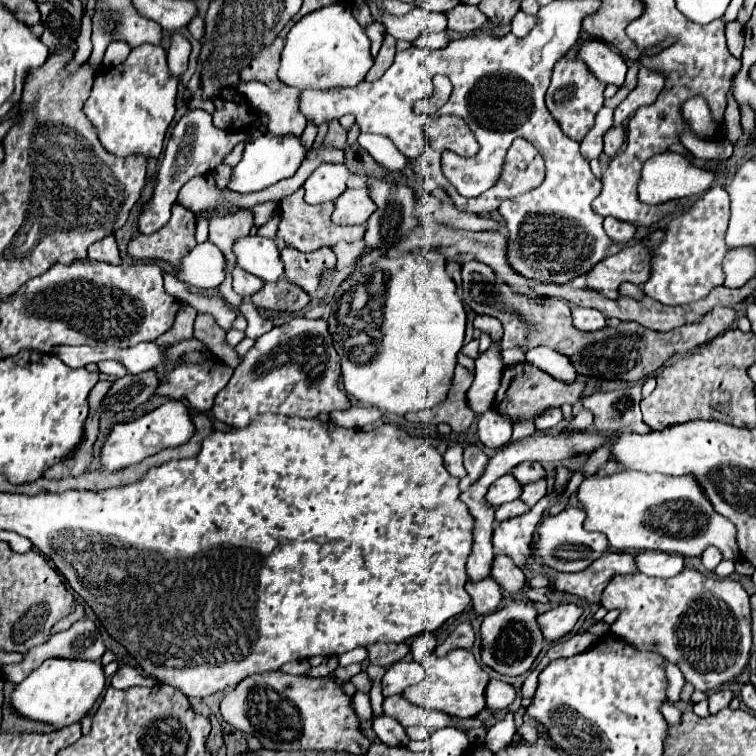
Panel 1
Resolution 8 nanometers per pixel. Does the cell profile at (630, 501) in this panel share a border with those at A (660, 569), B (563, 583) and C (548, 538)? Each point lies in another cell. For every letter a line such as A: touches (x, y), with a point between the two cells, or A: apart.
A: touches (660, 550)
B: touches (624, 551)
C: touches (593, 531)

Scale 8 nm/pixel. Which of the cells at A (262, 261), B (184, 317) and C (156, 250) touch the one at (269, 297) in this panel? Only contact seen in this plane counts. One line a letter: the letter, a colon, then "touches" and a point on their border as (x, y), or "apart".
A: touches (273, 281)
B: apart
C: apart

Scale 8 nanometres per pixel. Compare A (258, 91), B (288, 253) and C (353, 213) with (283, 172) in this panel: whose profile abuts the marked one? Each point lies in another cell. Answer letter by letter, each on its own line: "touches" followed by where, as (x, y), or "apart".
A: touches (281, 136)
B: apart
C: apart

